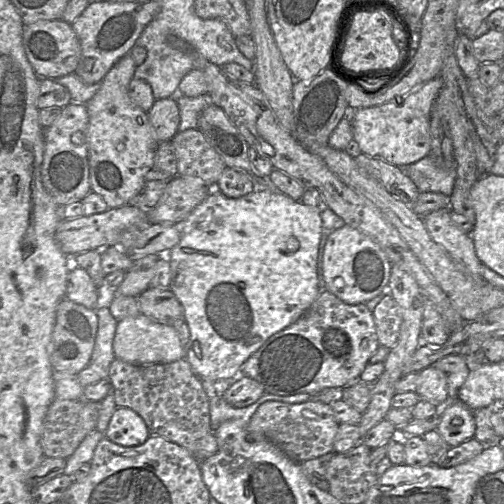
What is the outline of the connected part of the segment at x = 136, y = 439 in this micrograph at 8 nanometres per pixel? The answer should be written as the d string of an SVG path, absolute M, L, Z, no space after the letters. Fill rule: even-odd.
M116 407L104 434L113 443L127 447L142 445L150 436L144 420L127 407Z

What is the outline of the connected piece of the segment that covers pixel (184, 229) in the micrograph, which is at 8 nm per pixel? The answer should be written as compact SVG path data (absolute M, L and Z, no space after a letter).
M213 188L206 199L179 224L179 228L181 232L180 241L169 251L169 257L166 260L169 261L171 270L170 290L183 306L184 320L190 331L184 359L188 361L193 372L200 379L214 382L230 378L269 337L295 323L318 297L317 256L322 235L320 212L300 201L293 200L276 189L256 189L240 198L228 198Z

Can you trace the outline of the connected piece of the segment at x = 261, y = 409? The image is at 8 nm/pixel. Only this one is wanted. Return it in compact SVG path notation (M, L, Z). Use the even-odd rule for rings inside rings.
M317 399L298 404L268 401L261 404L253 414L248 431L262 436L293 461L302 463L333 452L339 425L331 406Z

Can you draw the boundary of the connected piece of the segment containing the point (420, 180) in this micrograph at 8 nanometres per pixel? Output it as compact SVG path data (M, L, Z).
M426 156L423 159L402 167L420 193L435 192L450 196L456 179L456 162L454 168L440 169Z

